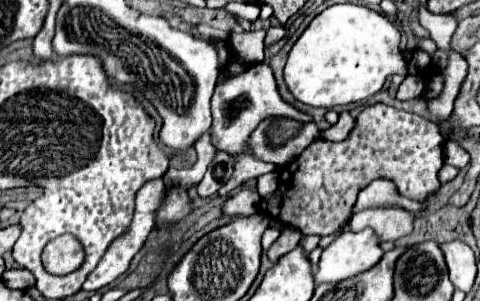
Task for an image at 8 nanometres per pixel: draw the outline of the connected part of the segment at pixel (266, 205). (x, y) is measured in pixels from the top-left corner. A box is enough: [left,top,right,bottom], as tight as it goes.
[260,104,444,236]

